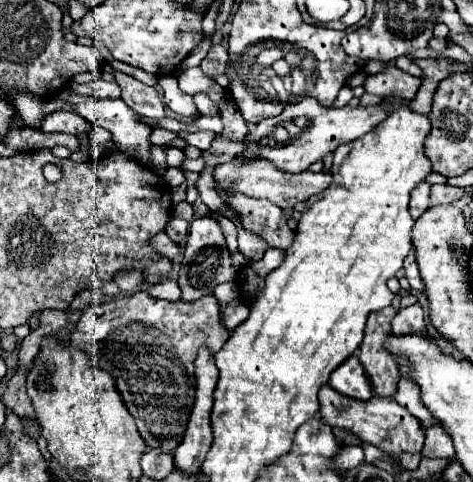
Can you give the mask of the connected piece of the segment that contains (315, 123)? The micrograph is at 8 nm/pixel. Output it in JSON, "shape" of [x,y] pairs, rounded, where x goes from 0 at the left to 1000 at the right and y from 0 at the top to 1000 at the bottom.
{"shape":[[[643,201],[626,214],[609,214],[600,222],[600,230],[588,239],[588,243],[571,243],[571,247],[558,247],[554,255],[541,255],[537,259],[537,272],[524,276],[524,293],[554,293],[554,284],[571,280],[571,272],[579,268],[579,259],[588,255],[600,255],[600,251],[622,251],[630,243],[647,243],[651,247],[651,263],[622,288],[613,288],[609,297],[600,301],[579,301],[571,313],[562,313],[558,330],[575,334],[592,355],[605,355],[605,359],[638,359],[647,355],[664,334],[677,334],[685,322],[702,317],[715,301],[723,297],[740,297],[748,288],[757,288],[761,280],[786,272],[812,243],[816,243],[816,226],[808,222],[685,222],[677,218],[664,201]]]}

